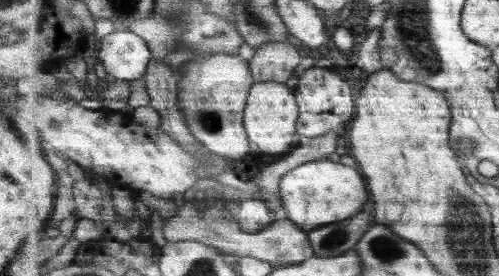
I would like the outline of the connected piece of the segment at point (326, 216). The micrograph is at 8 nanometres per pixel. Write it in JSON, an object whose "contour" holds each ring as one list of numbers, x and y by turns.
{"contour":[[330,159,308,162,299,170,293,170,289,178,285,178,285,186,281,186,281,192,282,210,289,210,289,214,283,212,283,215,309,230,309,233,319,226,332,225,357,216,371,196,367,182,357,168]]}

